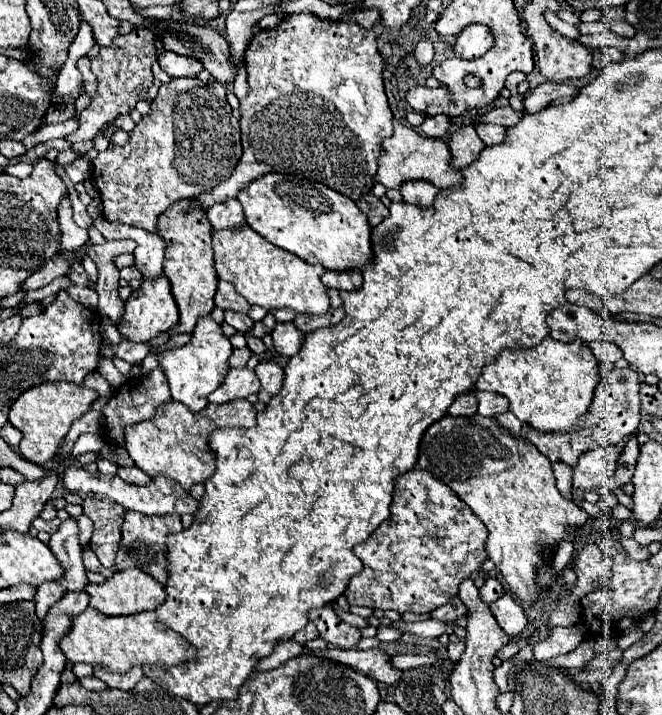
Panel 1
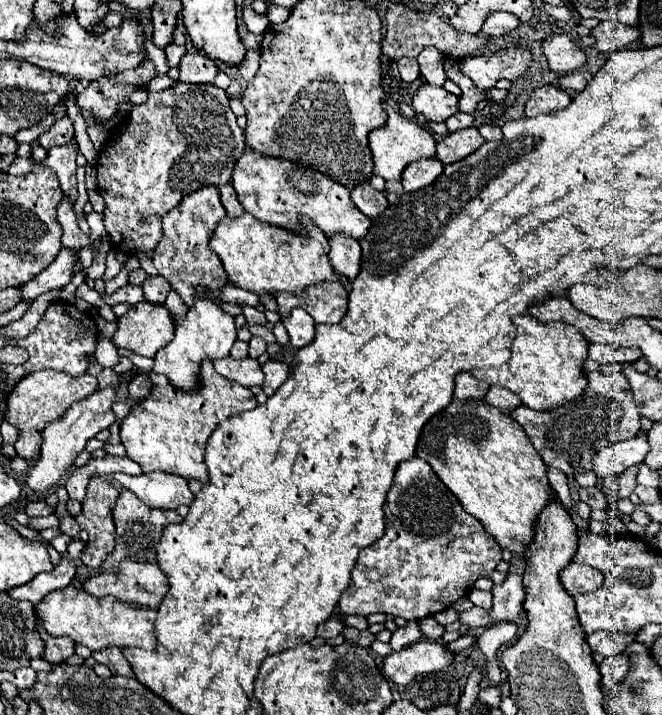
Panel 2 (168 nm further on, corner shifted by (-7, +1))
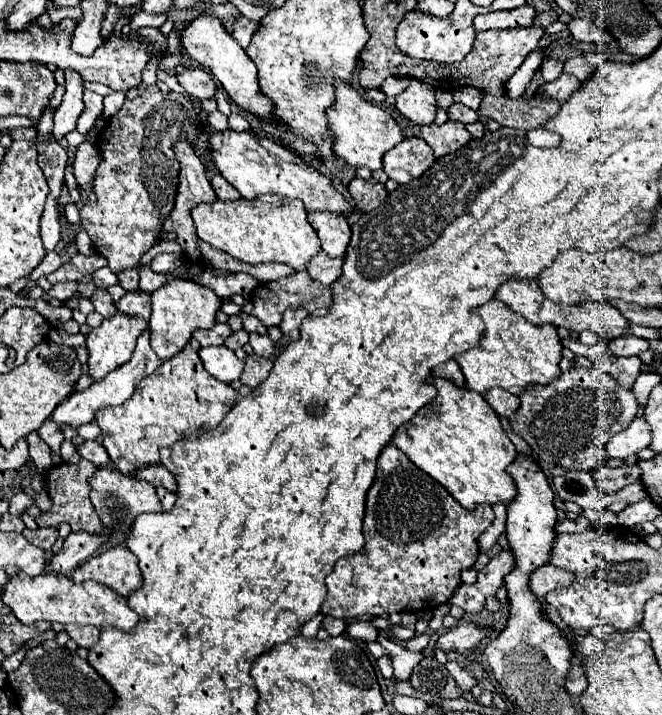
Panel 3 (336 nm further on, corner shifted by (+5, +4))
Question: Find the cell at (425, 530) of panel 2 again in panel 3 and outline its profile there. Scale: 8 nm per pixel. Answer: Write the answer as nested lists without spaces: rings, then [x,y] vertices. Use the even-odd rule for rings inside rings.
[[[388,444],[378,456],[378,470],[374,484],[366,494],[364,512],[364,538],[366,544],[360,552],[340,558],[334,572],[326,578],[328,596],[322,604],[322,614],[332,618],[356,618],[360,614],[394,614],[434,610],[446,604],[456,588],[462,584],[460,572],[472,568],[478,558],[478,536],[492,524],[492,506],[476,506],[476,510],[462,510],[462,506],[440,486],[434,478],[414,466],[394,444]]]

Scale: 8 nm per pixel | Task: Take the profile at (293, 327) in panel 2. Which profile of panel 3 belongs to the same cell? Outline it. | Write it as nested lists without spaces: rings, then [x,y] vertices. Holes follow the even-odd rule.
[[[296,308],[296,310],[286,310],[284,312],[284,320],[282,320],[282,324],[280,324],[280,330],[284,332],[284,336],[288,336],[290,340],[296,340],[296,338],[300,338],[300,324],[302,324],[302,320],[306,318],[306,310],[300,310],[300,308]]]

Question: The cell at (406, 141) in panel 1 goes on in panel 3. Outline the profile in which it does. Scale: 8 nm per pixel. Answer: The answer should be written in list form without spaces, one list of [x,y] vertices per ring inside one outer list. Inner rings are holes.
[[[342,80],[334,82],[334,94],[336,94],[336,100],[332,108],[326,110],[328,126],[332,132],[332,146],[334,146],[332,150],[336,150],[336,156],[344,158],[348,164],[356,168],[368,166],[370,170],[380,170],[382,156],[386,154],[386,150],[394,148],[404,138],[400,126],[380,106],[364,100],[350,84]]]

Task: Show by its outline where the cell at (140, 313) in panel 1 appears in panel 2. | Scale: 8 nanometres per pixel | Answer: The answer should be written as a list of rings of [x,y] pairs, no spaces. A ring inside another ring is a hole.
[[[140,301],[132,305],[120,319],[112,341],[134,353],[154,357],[174,337],[174,317],[166,305],[148,305]]]

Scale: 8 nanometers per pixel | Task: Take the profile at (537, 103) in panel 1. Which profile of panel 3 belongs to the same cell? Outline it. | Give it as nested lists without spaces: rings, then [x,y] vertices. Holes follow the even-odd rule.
[[[582,54],[582,56],[576,56],[576,58],[570,58],[566,60],[566,66],[564,66],[564,72],[566,74],[574,74],[578,80],[586,80],[588,76],[594,74],[594,70],[598,66],[602,66],[606,62],[606,58],[602,54]]]

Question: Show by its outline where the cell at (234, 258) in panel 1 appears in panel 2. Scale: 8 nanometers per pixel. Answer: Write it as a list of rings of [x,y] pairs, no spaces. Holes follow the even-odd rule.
[[[250,213],[236,219],[224,217],[210,239],[210,249],[220,257],[230,285],[258,295],[278,295],[286,291],[298,297],[304,289],[316,283],[338,281],[338,275],[328,261],[328,241],[316,227],[310,235],[296,235],[266,225]]]

